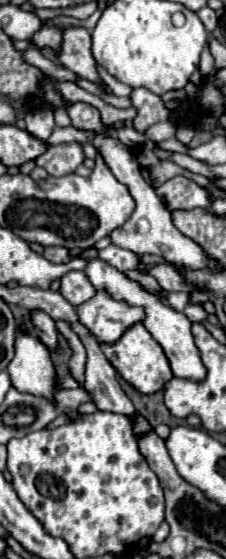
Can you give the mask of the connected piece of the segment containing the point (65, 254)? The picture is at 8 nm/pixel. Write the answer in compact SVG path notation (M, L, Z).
M44 247L44 257L52 263L68 263L72 259L70 249L66 247Z

